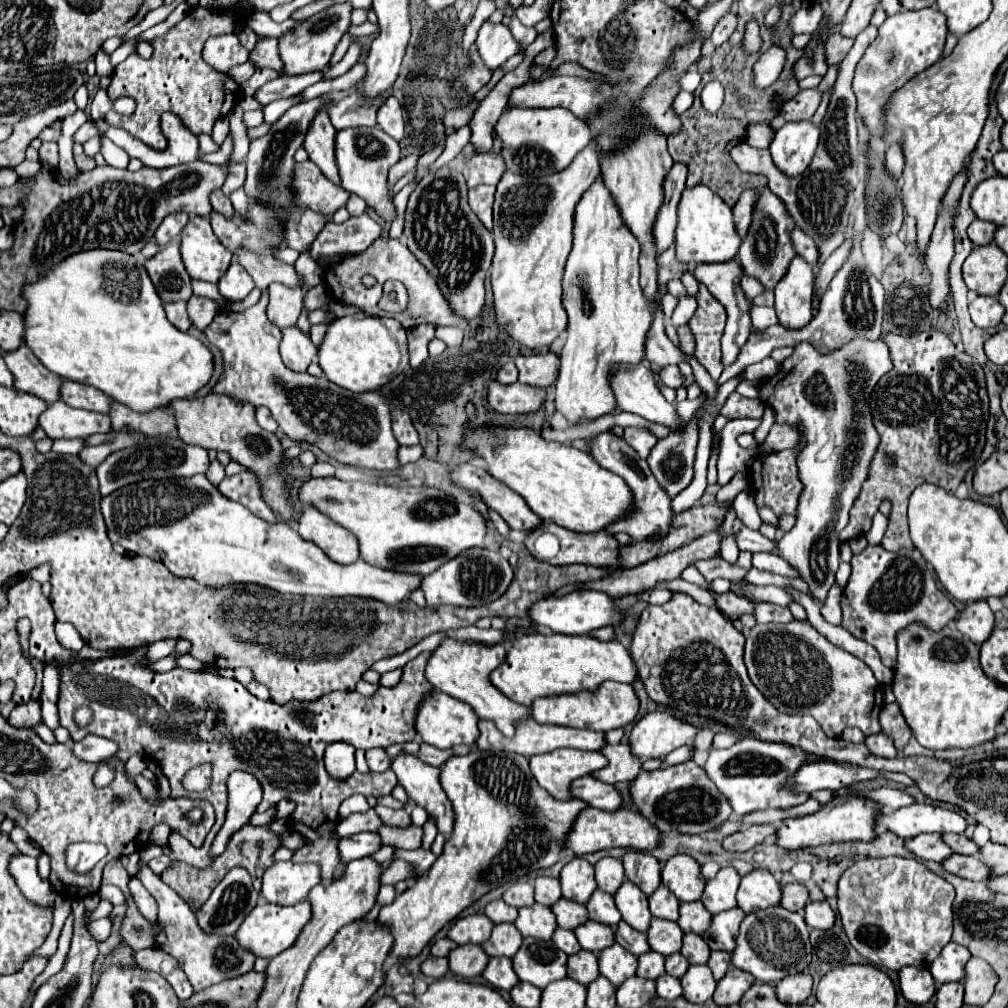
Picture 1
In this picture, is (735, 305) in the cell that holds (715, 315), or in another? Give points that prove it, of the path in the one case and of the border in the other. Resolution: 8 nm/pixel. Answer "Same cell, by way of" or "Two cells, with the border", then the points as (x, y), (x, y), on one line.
Two cells, with the border (698, 283), (705, 285), (711, 296), (716, 298), (722, 304), (722, 307), (725, 307), (728, 314), (727, 325), (721, 340), (722, 363), (724, 365)

